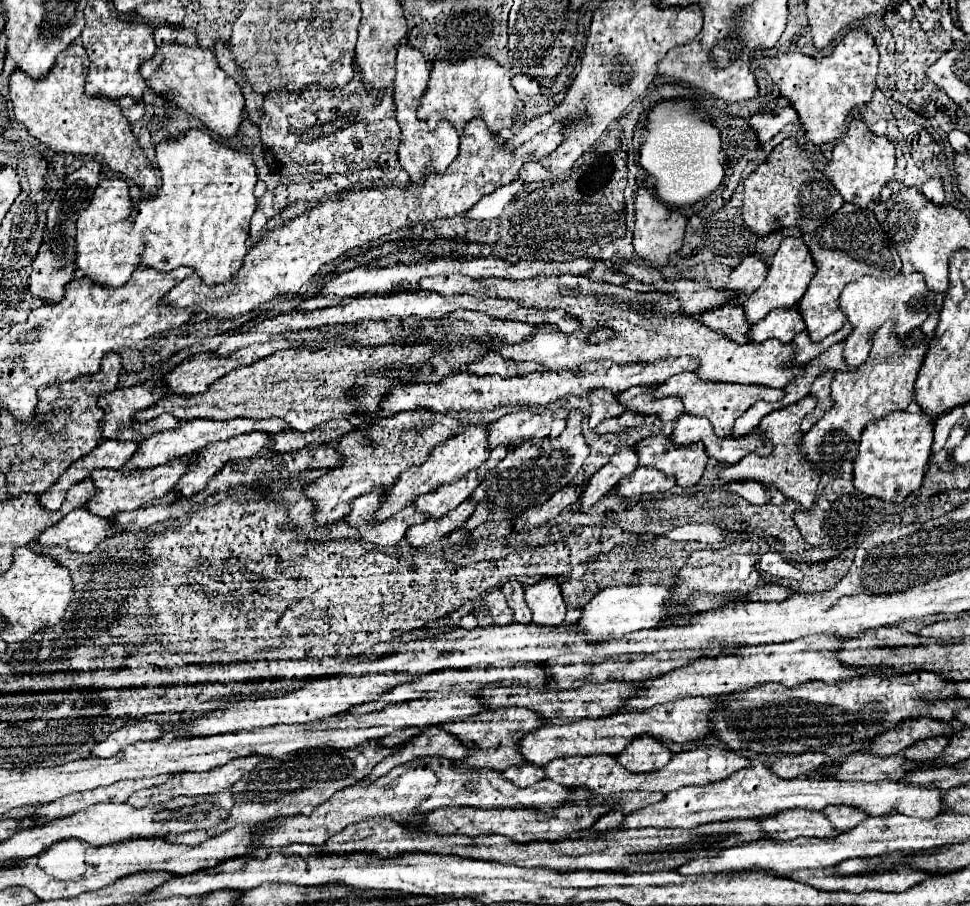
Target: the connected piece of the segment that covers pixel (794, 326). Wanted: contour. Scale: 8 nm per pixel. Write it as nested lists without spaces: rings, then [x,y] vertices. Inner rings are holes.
[[[797,306],[787,310],[773,310],[767,318],[755,324],[757,330],[773,330],[773,338],[781,340],[783,344],[793,342],[797,334],[805,330],[805,324],[801,322],[801,316],[797,312]]]

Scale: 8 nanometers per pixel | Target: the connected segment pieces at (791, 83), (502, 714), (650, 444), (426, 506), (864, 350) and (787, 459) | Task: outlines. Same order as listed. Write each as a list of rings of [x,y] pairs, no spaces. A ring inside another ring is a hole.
[[[857,28],[849,32],[837,44],[833,54],[823,60],[815,60],[805,54],[783,54],[757,58],[757,62],[767,70],[773,84],[779,88],[779,94],[797,110],[805,138],[811,144],[819,146],[825,142],[835,142],[841,136],[847,114],[857,104],[871,100],[871,94],[875,90],[879,52],[867,30]]]
[[[501,708],[501,710],[487,710],[479,716],[467,718],[467,720],[457,720],[457,722],[447,722],[441,724],[443,730],[455,734],[463,744],[467,744],[471,748],[471,756],[457,762],[465,768],[489,768],[489,770],[499,770],[505,772],[511,766],[517,764],[525,764],[523,756],[521,756],[521,736],[525,736],[527,732],[541,728],[543,720],[537,716],[537,712],[529,710],[529,708]]]
[[[667,436],[643,438],[635,444],[635,452],[639,466],[657,468],[665,476],[673,476],[679,486],[695,486],[707,464],[707,454],[701,444],[675,448]]]
[[[505,446],[497,448],[491,452],[491,456],[485,460],[485,464],[473,472],[469,472],[465,478],[461,478],[457,484],[445,484],[443,488],[439,488],[437,492],[419,496],[415,500],[417,512],[429,514],[431,520],[437,520],[437,516],[445,516],[449,510],[457,508],[461,502],[465,502],[471,492],[483,482],[483,478],[497,466],[499,460],[503,460],[507,454]]]
[[[921,274],[893,276],[887,280],[863,276],[861,280],[851,282],[843,288],[843,292],[839,296],[839,308],[847,316],[847,322],[853,326],[853,332],[847,336],[845,350],[843,350],[845,364],[853,372],[867,360],[867,354],[871,348],[871,338],[885,320],[893,320],[895,322],[893,332],[897,336],[905,336],[913,328],[921,326],[927,320],[927,316],[939,308],[939,294],[931,292],[925,286],[925,280]]]
[[[805,396],[803,400],[795,402],[793,406],[787,406],[783,410],[775,410],[771,412],[769,416],[763,416],[757,430],[763,432],[761,438],[765,442],[771,442],[773,444],[773,452],[769,456],[745,456],[741,458],[737,464],[733,466],[723,466],[721,472],[719,472],[719,480],[729,484],[729,482],[745,482],[745,480],[753,480],[753,482],[759,482],[763,486],[769,486],[769,488],[777,488],[779,492],[785,494],[785,498],[789,500],[795,500],[801,508],[811,508],[813,500],[815,500],[815,490],[817,490],[817,484],[819,484],[819,474],[813,472],[813,468],[801,460],[799,456],[799,442],[801,442],[801,420],[807,412],[811,412],[815,408],[817,400],[811,398],[811,396]]]

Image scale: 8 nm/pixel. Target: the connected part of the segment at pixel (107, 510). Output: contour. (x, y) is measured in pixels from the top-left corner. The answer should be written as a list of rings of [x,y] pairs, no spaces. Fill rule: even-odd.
[[[195,454],[187,456],[187,458],[181,458],[181,460],[171,460],[169,464],[161,464],[161,466],[155,466],[155,468],[137,470],[137,472],[121,472],[121,468],[119,470],[101,468],[101,470],[97,470],[97,472],[91,474],[91,478],[95,480],[95,486],[97,486],[99,492],[95,494],[95,498],[85,508],[89,512],[97,514],[97,516],[111,516],[111,518],[115,514],[125,512],[125,510],[137,510],[143,504],[151,502],[153,498],[161,498],[169,490],[173,490],[173,486],[181,480],[181,476],[189,468],[193,468],[193,460],[195,460]]]

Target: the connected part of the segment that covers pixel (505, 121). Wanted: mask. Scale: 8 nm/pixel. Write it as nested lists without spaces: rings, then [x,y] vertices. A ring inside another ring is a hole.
[[[467,58],[459,64],[439,60],[431,68],[431,80],[425,96],[421,98],[419,118],[427,120],[429,128],[437,128],[439,122],[447,120],[457,128],[459,134],[473,118],[481,118],[493,134],[507,132],[517,114],[523,112],[523,104],[509,80],[509,72],[491,58]]]

